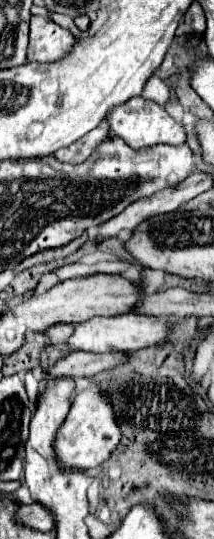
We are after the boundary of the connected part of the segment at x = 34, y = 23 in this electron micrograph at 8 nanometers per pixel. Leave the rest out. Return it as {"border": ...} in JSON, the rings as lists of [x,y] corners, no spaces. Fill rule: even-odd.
{"border":[[[31,18],[31,34],[27,60],[29,62],[59,62],[67,54],[73,52],[77,38],[61,28],[55,22],[47,22],[45,18]]]}

